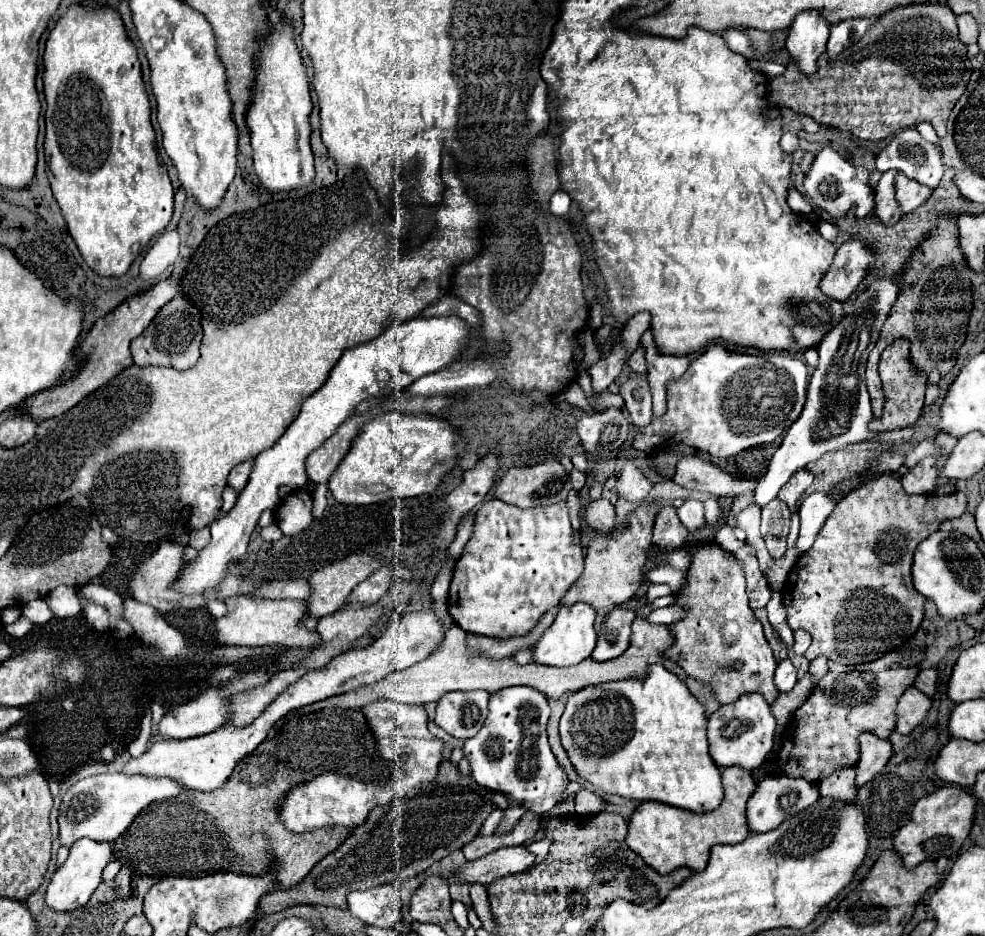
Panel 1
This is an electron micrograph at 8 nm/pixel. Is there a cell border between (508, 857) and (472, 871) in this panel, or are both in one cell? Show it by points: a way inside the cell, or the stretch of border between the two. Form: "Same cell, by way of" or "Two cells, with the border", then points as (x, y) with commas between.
Same cell, by way of (490, 866)

